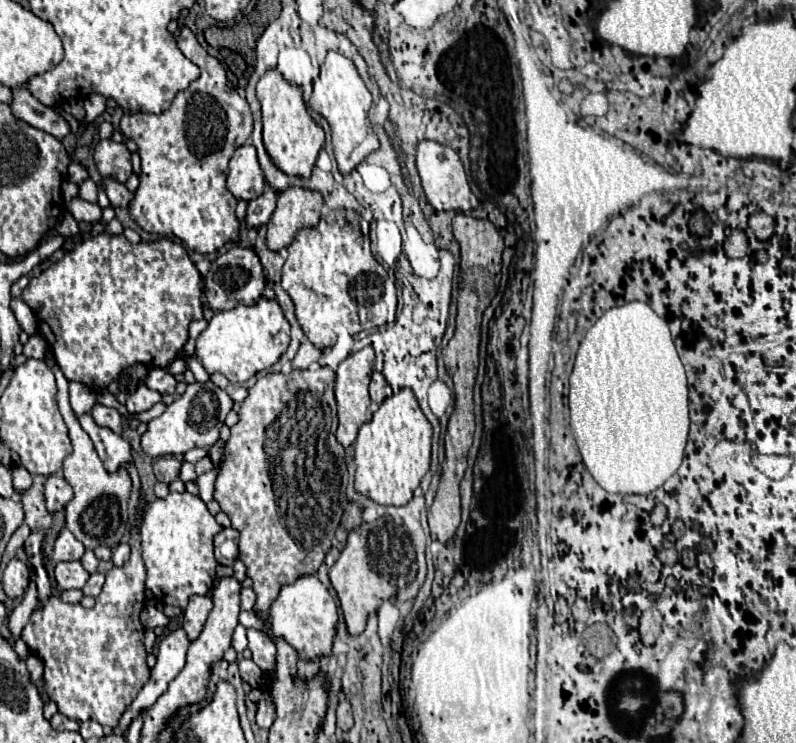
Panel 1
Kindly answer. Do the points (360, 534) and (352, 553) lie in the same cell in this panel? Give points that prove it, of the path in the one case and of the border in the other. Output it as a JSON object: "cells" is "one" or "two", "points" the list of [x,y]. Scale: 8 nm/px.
{"cells":"one","points":[[358,545]]}

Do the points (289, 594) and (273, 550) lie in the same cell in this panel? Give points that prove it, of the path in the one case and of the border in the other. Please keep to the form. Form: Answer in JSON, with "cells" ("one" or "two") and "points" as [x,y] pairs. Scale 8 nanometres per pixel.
{"cells":"two","points":[[268,612],[284,585],[293,583],[302,575],[311,574]]}

